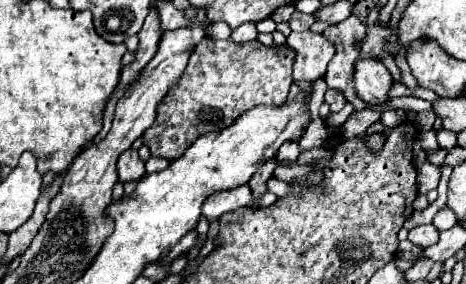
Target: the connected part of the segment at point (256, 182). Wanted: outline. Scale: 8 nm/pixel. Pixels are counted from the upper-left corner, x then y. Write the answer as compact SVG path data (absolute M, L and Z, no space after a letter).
M269 160L269 162L265 162L263 168L261 168L259 172L256 172L251 178L248 185L252 189L253 202L251 202L247 208L259 208L259 198L267 192L267 184L265 184L265 182L271 178L275 166L277 166L275 160Z

